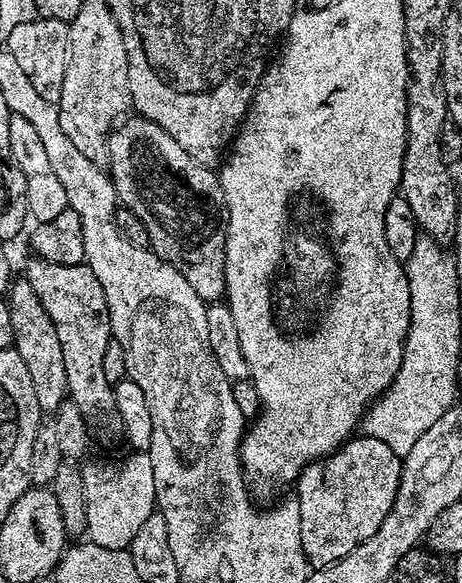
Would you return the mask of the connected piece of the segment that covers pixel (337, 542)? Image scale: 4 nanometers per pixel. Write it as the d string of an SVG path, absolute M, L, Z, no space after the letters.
M350 437L325 457L304 466L297 477L295 497L299 504L299 532L310 567L330 566L343 560L347 552L355 552L367 536L379 532L379 524L383 524L395 500L402 455L391 452L383 440L357 437Z

